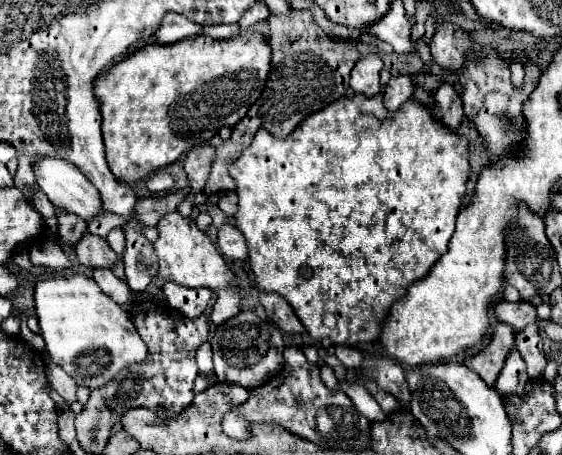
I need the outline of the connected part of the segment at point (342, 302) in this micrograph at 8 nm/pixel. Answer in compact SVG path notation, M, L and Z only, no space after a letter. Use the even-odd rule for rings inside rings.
M355 93L353 97L341 97L333 101L319 113L303 119L299 129L285 139L271 137L265 129L261 129L253 143L241 153L241 157L229 165L229 175L235 179L235 193L239 197L235 211L235 227L245 235L249 247L249 263L253 271L253 287L265 293L279 293L287 299L287 303L295 309L297 317L305 325L307 333L321 341L329 337L333 345L349 345L357 347L359 343L375 343L379 341L383 319L387 317L389 307L407 293L407 287L419 279L423 279L435 261L447 251L447 243L455 231L455 219L461 209L461 201L465 195L465 187L469 181L469 161L467 161L467 139L453 133L447 125L431 121L427 107L417 101L405 101L397 111L387 113L383 109L383 94L366 97ZM325 317L331 317L333 323L327 323Z

